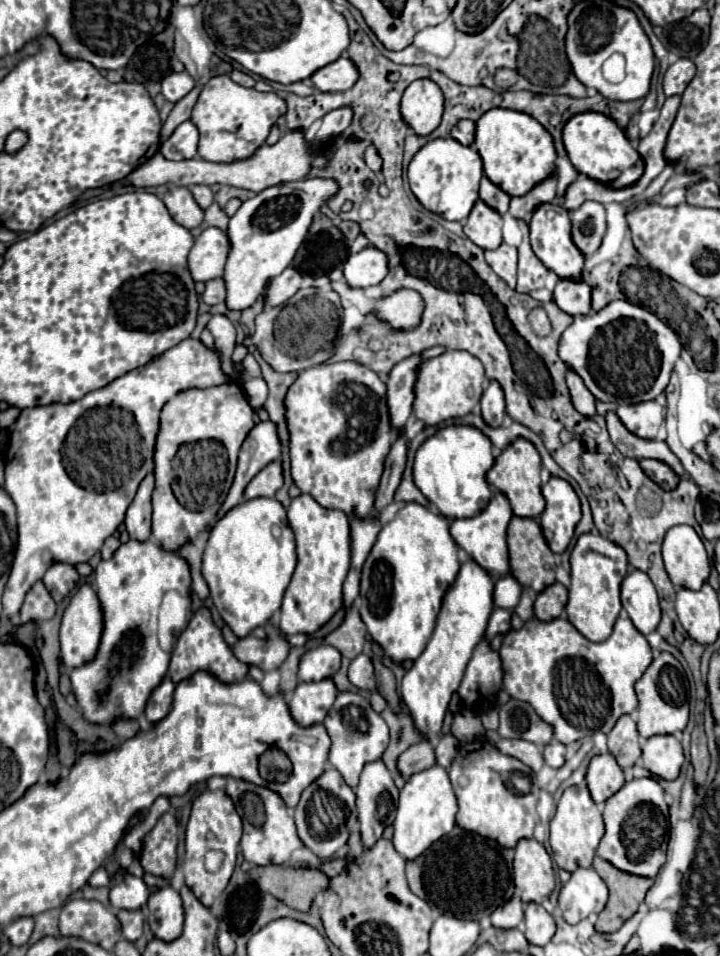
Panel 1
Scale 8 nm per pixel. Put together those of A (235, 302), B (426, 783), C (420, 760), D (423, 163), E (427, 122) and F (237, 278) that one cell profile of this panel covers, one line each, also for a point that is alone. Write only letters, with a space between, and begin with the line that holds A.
A F
B
C
D
E

